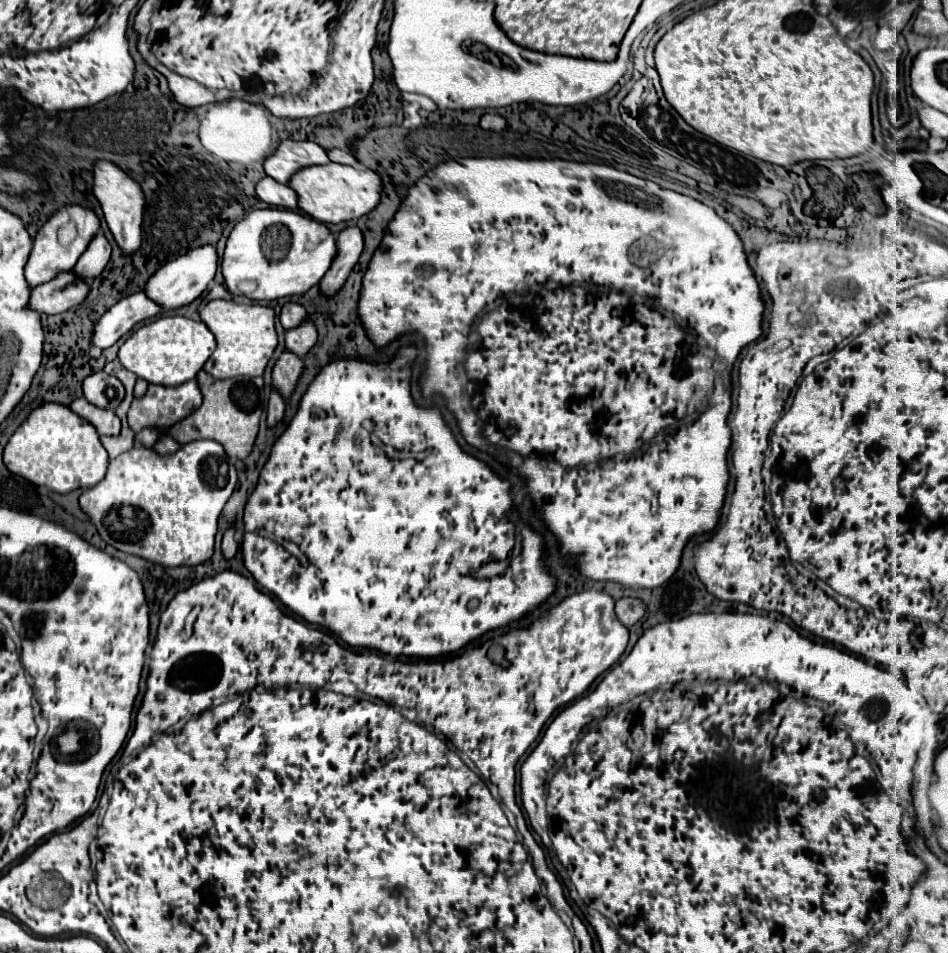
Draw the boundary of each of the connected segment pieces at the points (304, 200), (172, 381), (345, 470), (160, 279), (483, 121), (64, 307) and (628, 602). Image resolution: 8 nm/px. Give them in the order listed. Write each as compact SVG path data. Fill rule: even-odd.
M314 165L300 169L288 185L298 195L298 207L314 217L320 223L344 223L344 221L356 221L358 217L370 213L380 203L382 183L380 177L370 169L354 169L348 165Z
M168 315L146 323L138 331L134 331L120 347L118 359L128 371L136 373L148 383L174 387L194 379L214 349L216 339L202 321L192 321L180 315Z
M414 343L402 344L396 355L388 365L370 365L358 359L344 359L344 361L332 361L330 365L326 365L312 381L312 385L308 387L306 395L300 401L300 409L294 415L294 419L290 421L288 429L282 433L282 437L276 441L268 463L264 465L262 473L260 473L260 481L254 489L254 493L250 495L246 509L244 509L244 541L242 541L242 555L244 555L244 565L246 569L252 573L252 577L268 591L272 591L288 609L292 609L296 615L304 617L308 623L312 625L320 625L326 627L330 631L334 631L342 641L346 641L350 647L370 647L374 651L382 651L386 655L398 657L398 655L406 655L406 657L438 657L444 653L454 653L460 651L466 643L470 643L472 639L484 635L490 629L496 627L504 627L512 621L522 619L526 613L530 613L532 609L536 609L542 601L546 601L554 589L556 589L556 581L554 577L548 573L548 569L542 563L542 537L536 533L532 537L532 549L526 545L522 549L522 553L518 555L518 567L508 569L506 575L498 575L486 583L472 579L472 571L476 567L480 567L482 563L490 561L492 557L508 557L512 547L514 547L514 525L508 523L504 519L504 511L512 509L512 497L510 497L510 487L506 481L502 481L500 477L496 477L492 473L492 469L488 465L484 465L482 461L466 455L452 431L446 427L446 423L442 421L442 415L438 413L438 409L424 409L418 407L412 401L410 395L410 381L408 381L408 361L416 357L416 345ZM370 419L374 429L372 433L368 433L366 429L362 429L362 421ZM372 435L382 443L382 445L392 445L396 449L410 449L414 453L420 451L434 451L434 457L430 457L428 461L412 461L412 459L398 459L398 461L390 461L386 459L386 455L382 455L382 447L376 447L372 443ZM260 529L264 529L266 533L284 539L284 541L292 541L298 547L302 547L308 565L304 567L294 555L290 555L286 549L276 549L276 541L272 541L270 537L264 537L260 533ZM478 597L480 605L474 611L466 609L466 603Z
M204 245L204 247L198 247L198 249L192 249L188 251L186 255L162 265L146 283L144 291L148 293L148 297L152 301L156 301L164 311L170 311L170 309L180 309L184 305L190 305L194 299L198 299L208 283L214 279L216 275L216 267L218 267L218 255L216 255L216 247L212 245Z
M484 113L480 117L480 127L486 131L502 131L506 127L506 119L496 113Z
M72 271L60 273L56 279L32 289L28 309L44 315L58 315L82 303L88 291L88 285L84 285L84 281L78 281Z
M624 597L616 601L616 617L624 627L632 627L646 613L646 605L640 599Z

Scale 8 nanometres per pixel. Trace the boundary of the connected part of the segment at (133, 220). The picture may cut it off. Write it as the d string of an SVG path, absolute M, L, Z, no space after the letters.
M96 161L94 163L94 197L98 199L104 219L108 223L108 229L112 231L118 247L124 253L134 253L140 247L140 225L142 225L142 215L144 215L144 191L142 187L126 173L122 171L116 163L112 161Z

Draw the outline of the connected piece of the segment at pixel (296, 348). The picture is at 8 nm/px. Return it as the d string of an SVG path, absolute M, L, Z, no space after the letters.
M304 321L300 327L290 329L286 333L286 349L300 359L314 347L316 343L316 327L312 321Z

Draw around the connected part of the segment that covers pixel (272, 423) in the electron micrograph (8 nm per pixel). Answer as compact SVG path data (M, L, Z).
M272 391L270 403L268 403L268 419L266 419L268 427L270 429L276 427L276 423L280 423L282 417L284 417L284 399L276 391Z

